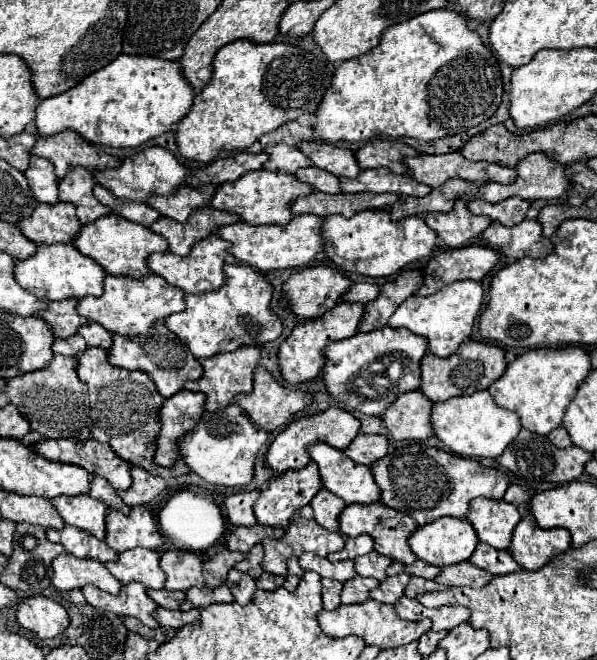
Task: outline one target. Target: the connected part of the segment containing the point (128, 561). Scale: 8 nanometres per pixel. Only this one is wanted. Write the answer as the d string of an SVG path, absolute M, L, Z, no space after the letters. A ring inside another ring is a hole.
M130 549L118 555L118 561L106 563L106 569L124 585L130 581L138 581L150 589L164 587L164 571L158 563L160 555L152 549Z

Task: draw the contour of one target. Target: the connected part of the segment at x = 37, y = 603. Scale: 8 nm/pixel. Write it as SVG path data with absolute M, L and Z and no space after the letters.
M42 595L24 597L16 605L16 621L28 629L34 631L40 639L50 639L60 635L68 627L68 613L66 609Z

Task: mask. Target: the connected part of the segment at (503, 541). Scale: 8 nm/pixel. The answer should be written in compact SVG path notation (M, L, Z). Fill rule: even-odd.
M478 497L470 505L466 521L470 521L480 541L494 549L508 549L512 531L520 521L520 513L512 503Z

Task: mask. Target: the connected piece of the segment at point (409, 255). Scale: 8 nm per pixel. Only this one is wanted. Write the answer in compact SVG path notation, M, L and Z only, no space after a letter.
M362 211L350 219L342 215L324 217L324 253L328 255L328 247L334 255L328 259L344 269L346 273L358 273L366 277L390 277L404 269L408 263L428 257L436 247L436 233L420 219L406 217L400 221L392 221L388 211Z

